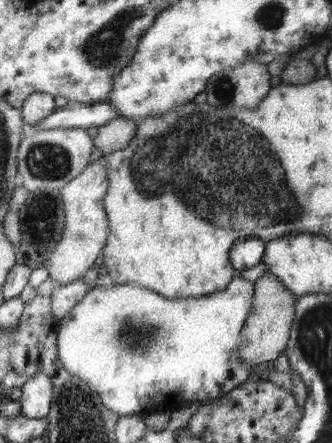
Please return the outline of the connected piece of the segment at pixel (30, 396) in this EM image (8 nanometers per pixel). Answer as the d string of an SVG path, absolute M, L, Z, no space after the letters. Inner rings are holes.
M36 373L21 387L22 394L19 398L21 416L37 419L46 418L52 412L55 397L54 383L47 374Z

